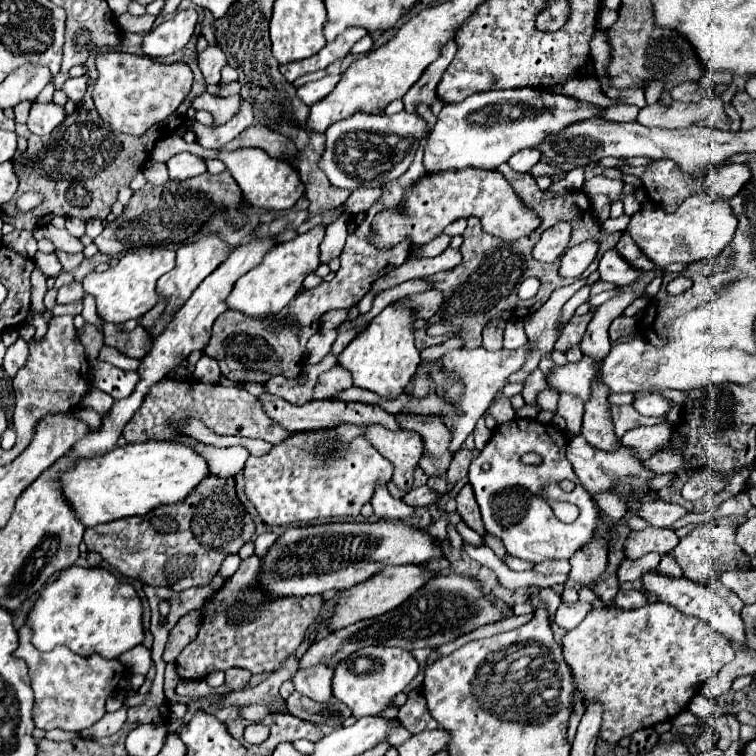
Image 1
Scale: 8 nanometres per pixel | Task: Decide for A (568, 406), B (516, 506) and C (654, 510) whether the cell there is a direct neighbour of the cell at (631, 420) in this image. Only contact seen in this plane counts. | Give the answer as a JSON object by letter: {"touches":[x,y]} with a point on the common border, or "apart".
{"A":"apart","B":"apart","C":"apart"}

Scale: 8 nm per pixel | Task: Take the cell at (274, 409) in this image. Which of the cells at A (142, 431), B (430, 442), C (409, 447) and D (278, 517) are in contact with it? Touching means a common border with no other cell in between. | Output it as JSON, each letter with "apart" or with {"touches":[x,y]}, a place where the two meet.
{"A":{"touches":[273,419]},"B":{"touches":[398,422]},"C":{"touches":[383,427]},"D":{"touches":[330,428]}}

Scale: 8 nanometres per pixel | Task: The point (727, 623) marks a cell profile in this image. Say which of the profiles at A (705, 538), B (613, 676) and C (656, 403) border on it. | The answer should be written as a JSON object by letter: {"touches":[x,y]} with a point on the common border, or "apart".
{"A":{"touches":[694,581]},"B":{"touches":[695,617]},"C":"apart"}

